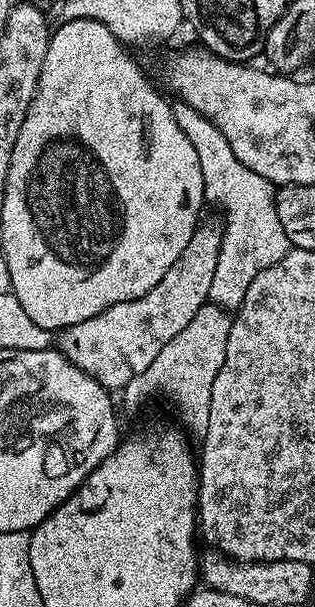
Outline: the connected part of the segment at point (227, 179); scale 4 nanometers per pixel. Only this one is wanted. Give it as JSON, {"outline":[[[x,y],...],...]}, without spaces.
{"outline":[[[175,100],[173,104],[177,126],[181,126],[185,138],[197,150],[197,162],[201,162],[203,194],[208,201],[216,200],[227,211],[223,226],[223,241],[217,258],[217,270],[213,273],[210,303],[226,310],[237,310],[249,290],[249,282],[274,264],[282,264],[292,246],[277,218],[275,205],[276,185],[270,184],[261,174],[253,174],[245,162],[233,154],[233,146],[221,134],[221,130],[209,118],[205,118],[193,106]]]}

